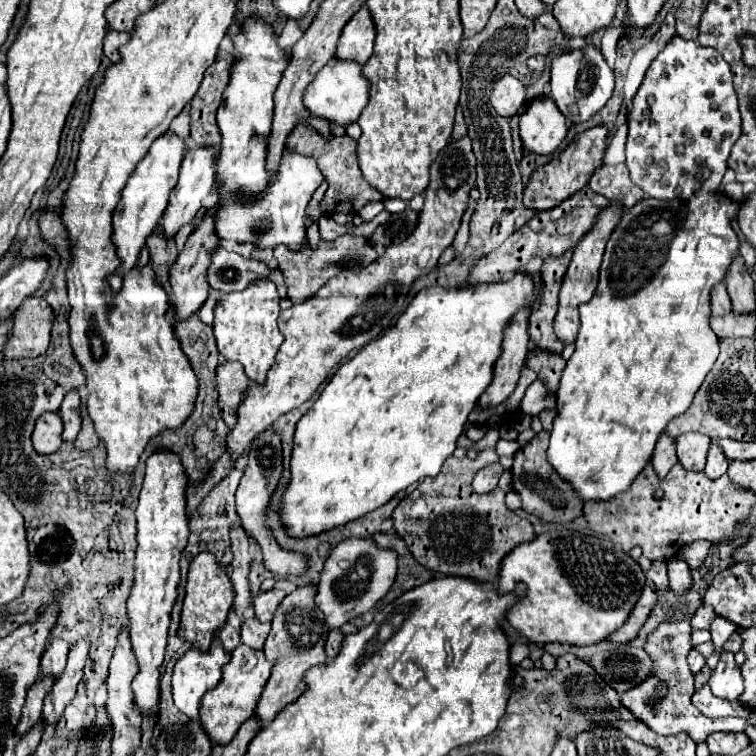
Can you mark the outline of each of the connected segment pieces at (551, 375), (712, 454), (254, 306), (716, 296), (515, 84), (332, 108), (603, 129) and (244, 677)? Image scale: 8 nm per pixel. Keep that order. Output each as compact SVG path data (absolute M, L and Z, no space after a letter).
M529 352L527 366L537 372L539 380L543 380L549 390L555 392L561 372L565 368L565 360L561 354L553 354L553 352Z
M711 446L709 448L709 454L707 454L707 464L705 464L705 474L715 480L719 476L723 476L727 472L727 466L729 466L729 460L723 456L723 452L719 450L719 446Z
M267 278L255 280L255 284L247 286L243 292L221 294L217 298L213 332L217 338L219 354L225 360L241 362L245 368L245 374L255 382L265 380L267 370L271 368L275 354L283 342L283 334L277 328L279 312L281 312L281 308L279 308L277 288Z
M717 284L715 290L711 290L711 312L713 316L723 316L727 312L731 312L731 300L729 294L725 290L725 284Z
M511 74L501 76L491 90L491 106L499 116L513 116L525 104L525 86Z
M335 60L333 68L331 62L323 66L303 94L303 104L311 116L339 126L357 122L361 110L367 106L367 100L369 100L369 82L361 76L361 66L349 60Z
M593 126L573 138L573 142L555 158L551 158L545 166L539 166L533 170L529 184L525 186L523 194L523 204L527 208L533 208L537 212L541 210L551 210L569 196L573 196L577 190L581 190L589 178L595 174L597 168L603 166L603 154L607 148L607 138L609 138L609 128L607 126Z
M241 644L231 652L231 662L223 666L221 682L217 684L217 688L207 692L207 696L203 696L203 704L201 704L199 720L205 732L209 734L211 742L227 744L235 736L239 726L253 716L259 696L271 676L271 668L273 668L273 662L267 660L261 650L253 650Z

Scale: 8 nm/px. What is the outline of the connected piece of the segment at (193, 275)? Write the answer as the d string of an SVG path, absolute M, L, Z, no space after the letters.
M211 208L203 220L199 222L197 230L189 236L183 252L179 254L177 262L171 266L171 276L169 276L169 284L171 284L171 296L169 296L169 306L173 308L175 312L175 318L177 320L187 320L189 316L193 316L201 306L203 302L207 300L207 290L209 290L209 284L205 280L205 274L207 274L207 266L211 262L211 254L213 250L219 246L219 238L215 234L215 226L213 226L213 218L215 218L215 208Z

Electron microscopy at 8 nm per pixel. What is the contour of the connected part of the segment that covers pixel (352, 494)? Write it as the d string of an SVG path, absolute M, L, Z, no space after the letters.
M515 272L515 276L505 284L477 284L477 286L455 286L455 288L425 288L417 292L417 296L411 300L407 310L399 316L399 320L377 340L371 340L367 346L359 350L357 356L353 356L349 362L337 368L329 384L323 388L321 396L315 400L311 410L297 422L295 438L293 438L293 454L291 454L291 480L287 484L287 490L283 492L283 498L279 502L279 518L285 526L285 534L291 538L307 538L317 536L321 532L327 532L331 528L343 526L351 520L357 520L379 506L387 504L397 492L405 490L407 486L419 482L427 476L437 476L443 462L453 454L457 448L457 438L463 432L463 426L467 422L469 412L473 410L479 396L485 392L485 388L491 384L493 378L493 364L497 362L501 354L501 340L503 340L503 328L509 324L515 312L519 312L523 306L533 306L533 302L539 298L535 282L531 274Z

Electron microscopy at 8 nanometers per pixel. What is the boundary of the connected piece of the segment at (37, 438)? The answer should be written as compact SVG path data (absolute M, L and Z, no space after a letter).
M45 412L43 416L39 416L39 420L35 422L35 428L33 428L33 434L31 434L35 452L39 452L39 454L57 452L63 444L61 432L63 432L63 420L59 414Z

